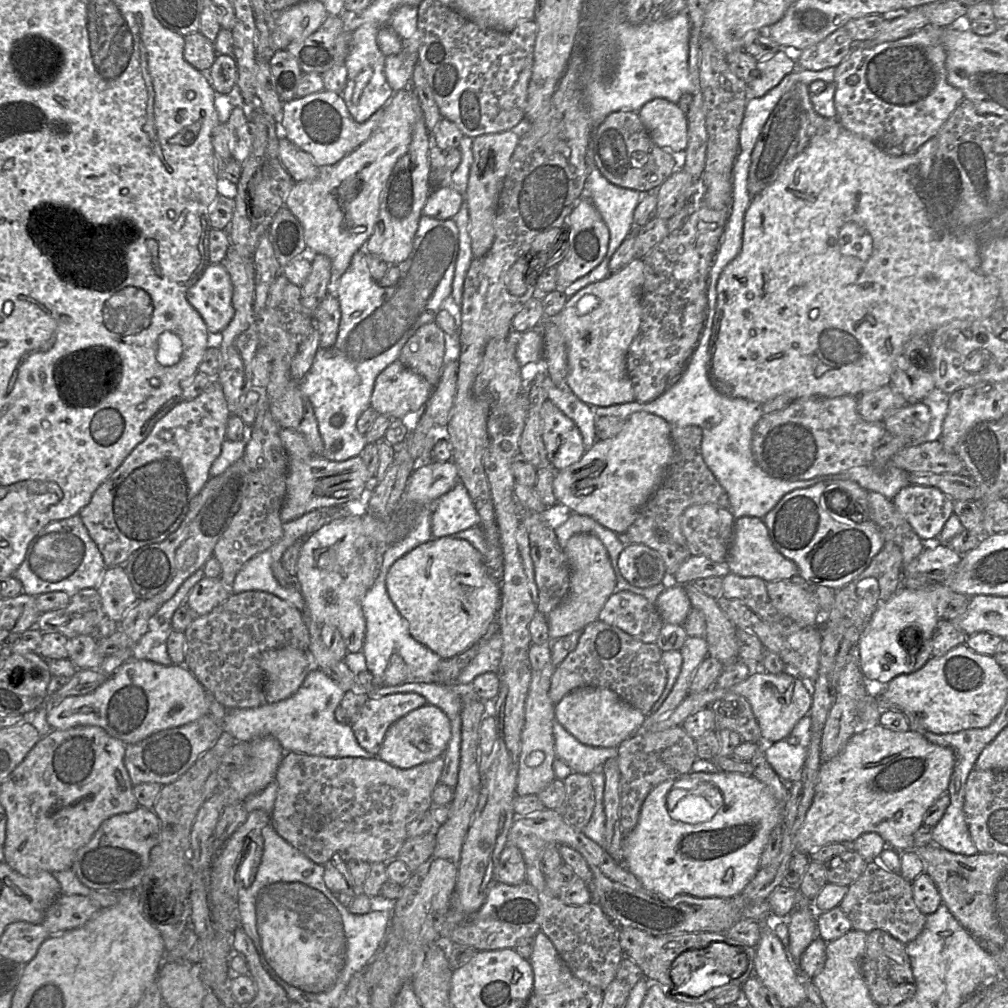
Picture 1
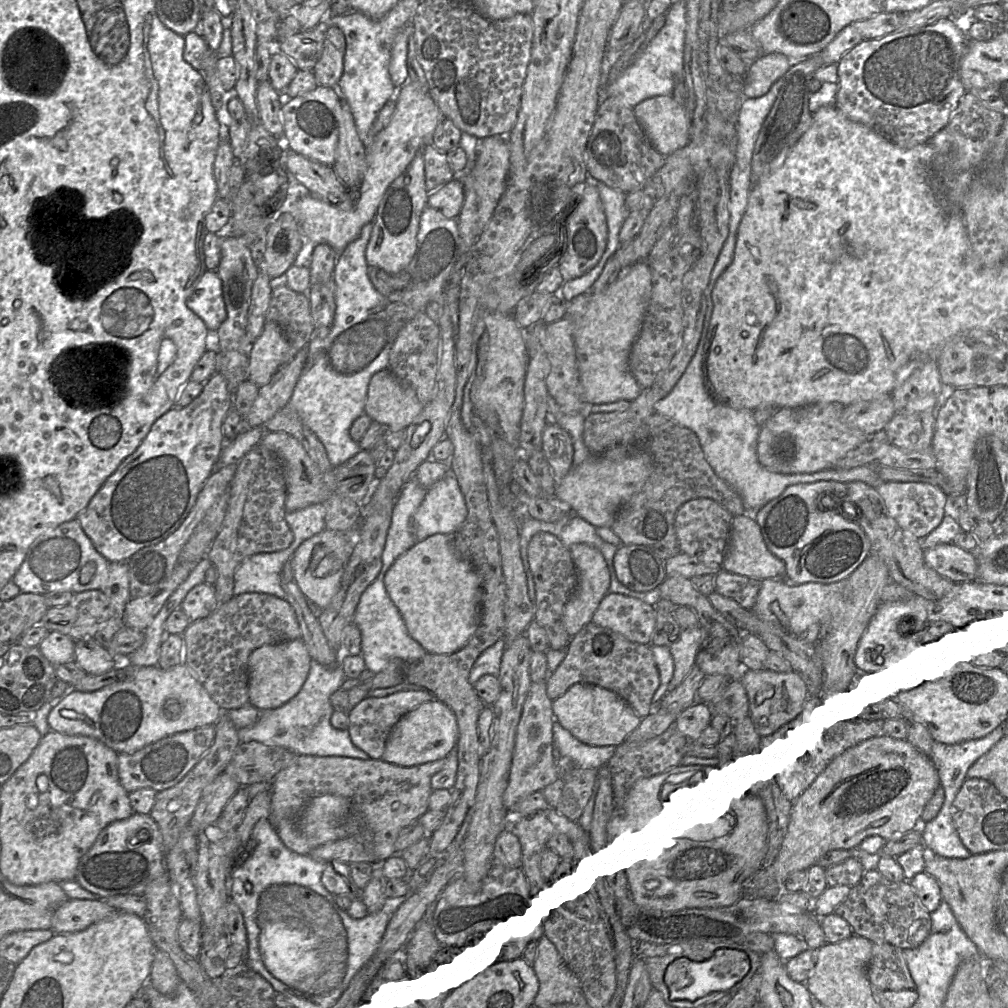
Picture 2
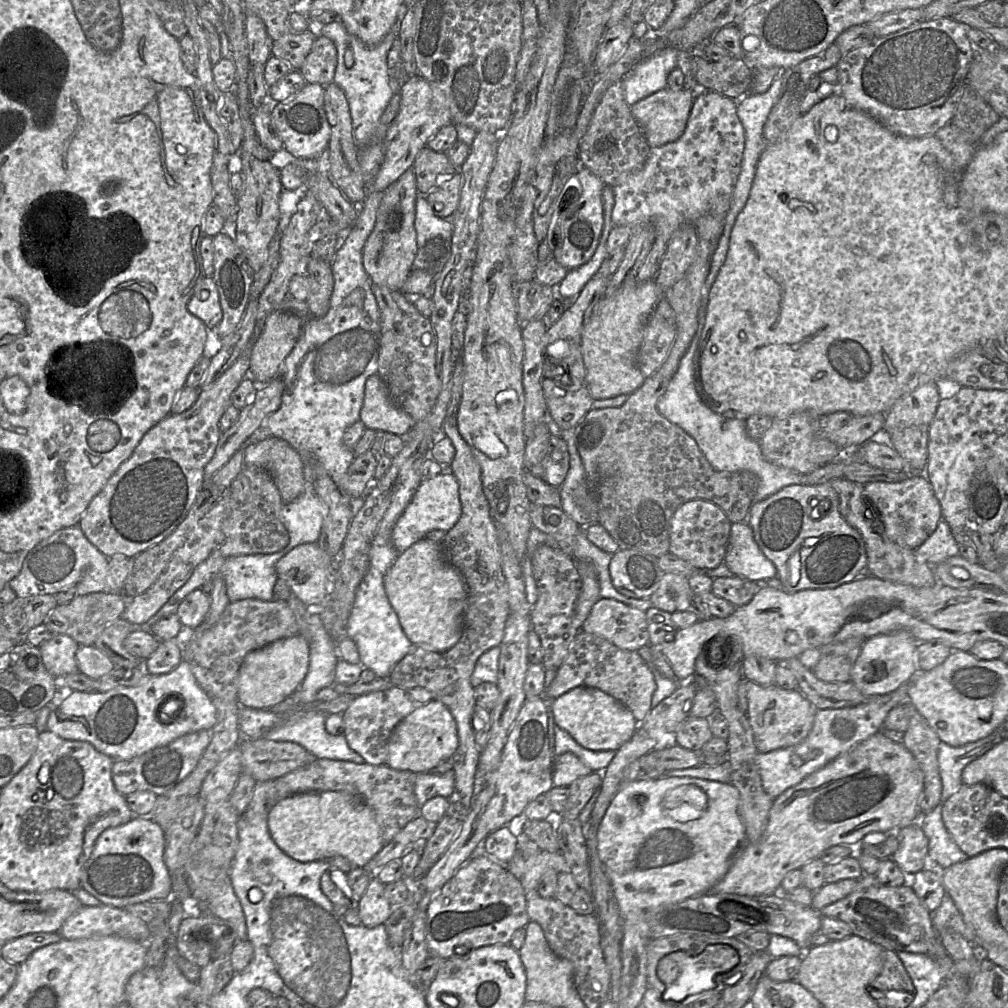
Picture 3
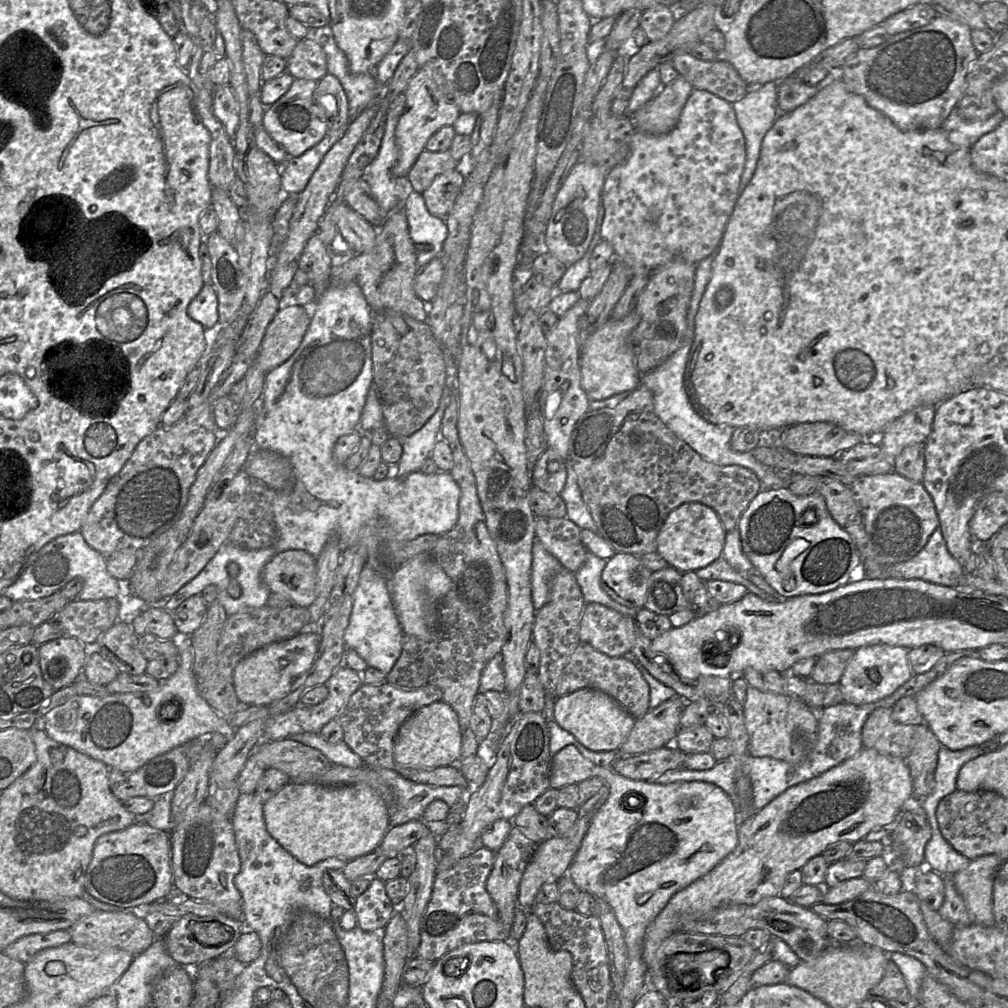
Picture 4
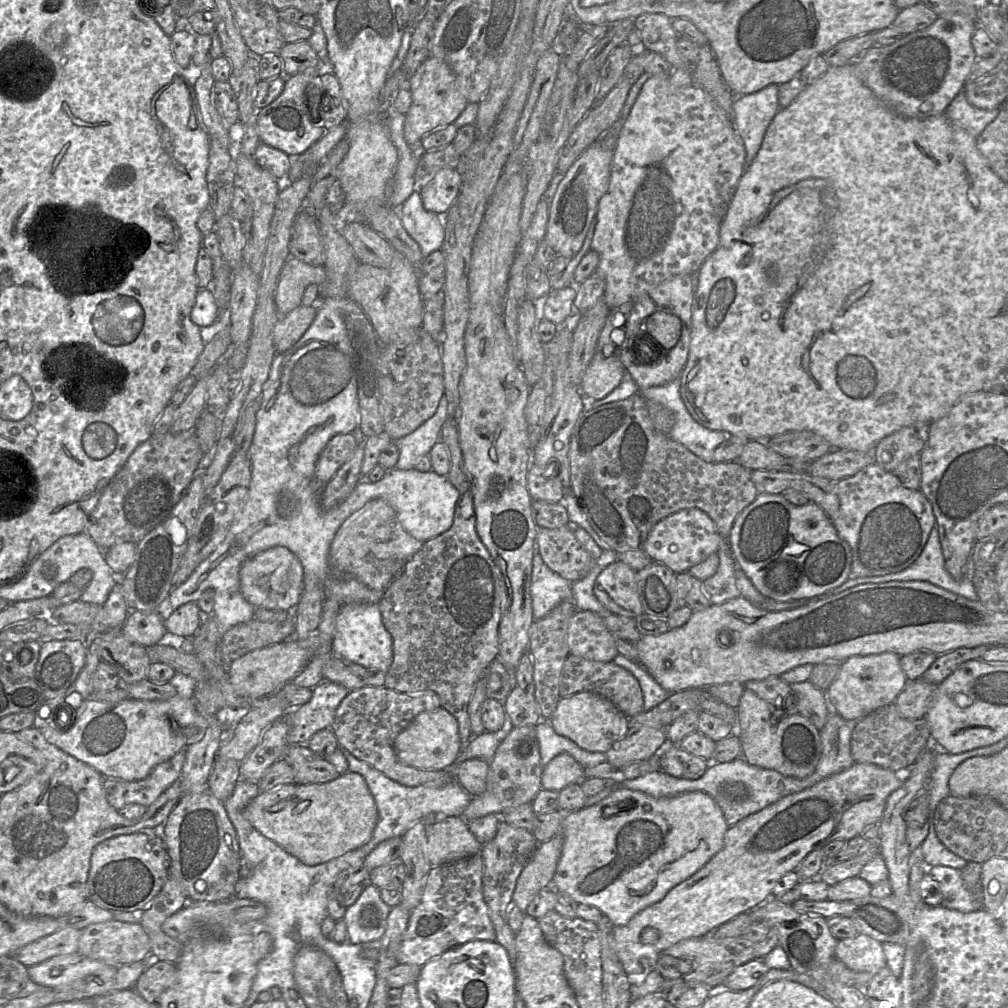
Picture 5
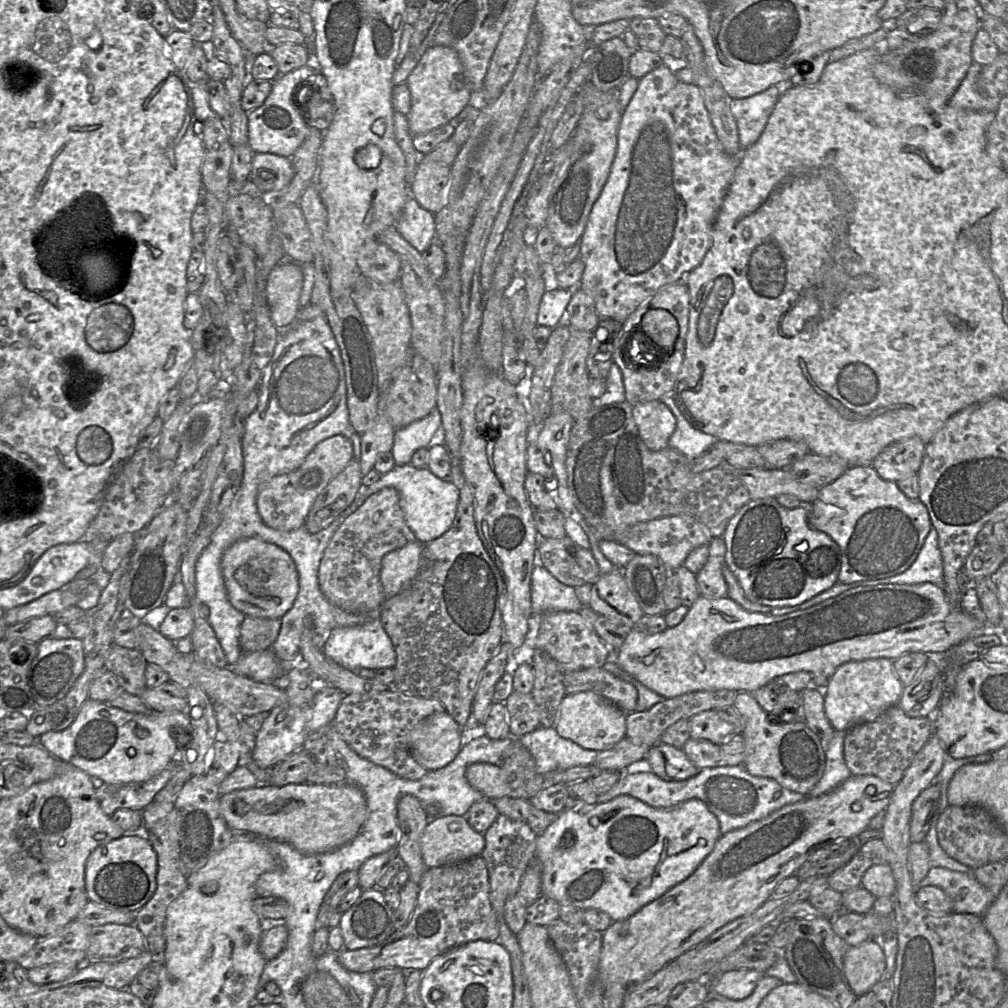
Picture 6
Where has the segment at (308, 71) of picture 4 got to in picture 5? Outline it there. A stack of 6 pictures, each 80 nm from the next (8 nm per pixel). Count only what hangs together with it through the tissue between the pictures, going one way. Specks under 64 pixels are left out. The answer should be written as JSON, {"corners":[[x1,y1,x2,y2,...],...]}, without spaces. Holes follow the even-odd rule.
{"corners":[[307,40,285,43,278,53,283,63,283,75,288,77,307,69,319,69,319,58]]}

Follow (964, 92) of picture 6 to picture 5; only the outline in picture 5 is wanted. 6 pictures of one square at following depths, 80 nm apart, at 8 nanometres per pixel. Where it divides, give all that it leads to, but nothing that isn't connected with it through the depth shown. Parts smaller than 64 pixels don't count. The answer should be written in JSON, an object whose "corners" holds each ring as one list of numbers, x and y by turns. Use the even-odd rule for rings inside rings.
{"corners":[[962,90,946,108,944,114,954,125,978,137,998,116,999,108,990,110,977,108,967,100]]}

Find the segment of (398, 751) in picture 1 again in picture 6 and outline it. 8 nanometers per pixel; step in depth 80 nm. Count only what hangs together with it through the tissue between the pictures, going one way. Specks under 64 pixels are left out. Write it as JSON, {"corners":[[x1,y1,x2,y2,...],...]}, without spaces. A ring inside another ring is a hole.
{"corners":[[445,711,422,719,407,735,411,756,427,771,448,765,463,745,462,729]]}

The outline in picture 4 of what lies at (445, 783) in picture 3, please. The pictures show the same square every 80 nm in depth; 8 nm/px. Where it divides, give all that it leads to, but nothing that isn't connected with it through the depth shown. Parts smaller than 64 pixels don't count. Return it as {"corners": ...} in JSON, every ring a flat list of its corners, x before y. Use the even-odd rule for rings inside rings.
{"corners":[[382,767,372,768,379,772,395,794,395,804,388,809,390,827,422,819,424,811,434,800,442,800,452,808,459,801,465,801,469,793,469,788,416,783,395,771]]}

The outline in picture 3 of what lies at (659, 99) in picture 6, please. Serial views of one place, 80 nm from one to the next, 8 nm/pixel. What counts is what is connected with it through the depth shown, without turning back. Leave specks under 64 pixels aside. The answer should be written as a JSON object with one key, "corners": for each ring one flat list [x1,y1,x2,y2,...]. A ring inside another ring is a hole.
{"corners":[[698,90,681,137,674,142,651,147,643,167,622,184,612,187,614,227,651,225,655,239,668,242,682,225,696,227,698,219,707,213,727,215,745,145,744,127,736,104,720,93]]}

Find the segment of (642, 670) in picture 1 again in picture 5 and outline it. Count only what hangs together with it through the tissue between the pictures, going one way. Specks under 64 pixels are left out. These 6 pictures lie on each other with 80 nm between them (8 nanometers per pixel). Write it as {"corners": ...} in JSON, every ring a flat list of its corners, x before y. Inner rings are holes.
{"corners":[[569,655,562,669,559,694,562,698,583,691,593,692,608,699,629,718,644,711,641,687,630,671,612,661,598,662]]}

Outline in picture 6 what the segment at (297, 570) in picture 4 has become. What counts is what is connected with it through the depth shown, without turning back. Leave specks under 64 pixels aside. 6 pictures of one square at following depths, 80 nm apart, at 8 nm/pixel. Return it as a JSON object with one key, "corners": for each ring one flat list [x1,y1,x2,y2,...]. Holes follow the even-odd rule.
{"corners":[[257,537,231,545,222,556,221,570,230,603,246,616,280,619,293,606,299,591,299,575,291,556]]}

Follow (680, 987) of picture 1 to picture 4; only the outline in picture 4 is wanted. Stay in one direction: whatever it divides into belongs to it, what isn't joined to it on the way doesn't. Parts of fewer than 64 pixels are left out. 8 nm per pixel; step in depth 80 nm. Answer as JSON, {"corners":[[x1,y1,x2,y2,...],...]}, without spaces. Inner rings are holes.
{"corners":[[713,949,702,953,678,953,668,962,668,968,678,977,685,973,694,973,699,987,715,983,715,971,726,968,730,956,727,952]]}

